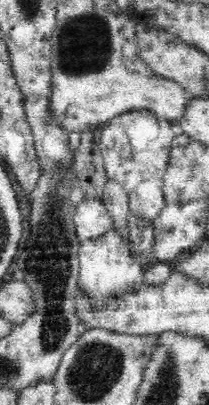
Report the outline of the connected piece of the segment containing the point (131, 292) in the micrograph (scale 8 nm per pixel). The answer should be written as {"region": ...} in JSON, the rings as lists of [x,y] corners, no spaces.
{"region":[[[117,232],[107,233],[97,242],[83,243],[78,259],[81,294],[95,314],[103,313],[110,303],[119,303],[137,295],[144,288],[145,268],[132,256],[127,240]]]}

